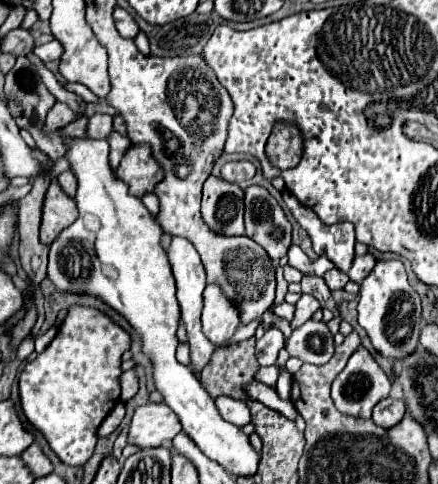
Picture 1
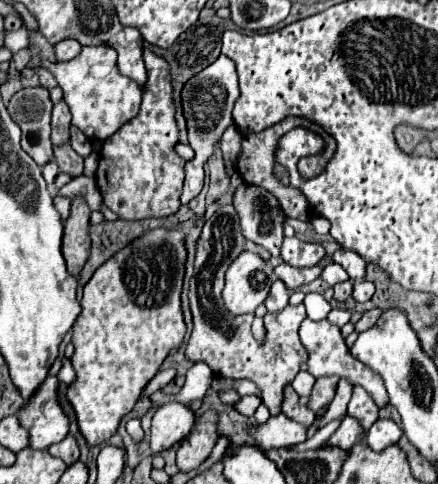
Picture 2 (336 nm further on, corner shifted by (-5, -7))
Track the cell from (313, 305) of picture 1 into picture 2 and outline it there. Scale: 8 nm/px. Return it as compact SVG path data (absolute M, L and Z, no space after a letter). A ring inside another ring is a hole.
M232 204L220 206L206 222L198 240L198 252L194 262L194 276L190 280L190 306L194 316L194 330L186 346L186 358L190 362L206 362L216 376L234 380L252 380L262 390L262 402L270 408L272 416L280 414L284 402L284 388L294 380L300 364L308 360L308 354L298 338L300 322L306 318L304 304L286 306L280 312L266 312L264 330L266 338L260 344L252 336L252 316L232 316L222 302L224 272L230 262L244 250L244 236L240 230L240 218Z

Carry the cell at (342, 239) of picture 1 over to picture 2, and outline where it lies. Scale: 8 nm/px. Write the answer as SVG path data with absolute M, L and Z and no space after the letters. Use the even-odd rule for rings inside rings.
M340 248L340 250L336 250L336 252L332 254L332 262L340 264L340 266L348 272L350 278L364 278L366 262L364 262L356 252Z

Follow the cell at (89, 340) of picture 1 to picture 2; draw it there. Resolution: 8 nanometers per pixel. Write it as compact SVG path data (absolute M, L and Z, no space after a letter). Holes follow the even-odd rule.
M170 228L148 230L146 234L124 246L120 252L116 252L110 260L106 260L84 286L82 314L74 324L72 336L72 344L76 348L72 366L78 374L78 380L68 388L68 400L76 412L80 432L90 446L100 444L118 430L122 418L134 408L142 390L156 376L164 358L172 348L178 348L182 344L186 324L182 316L180 294L186 272L186 258L186 232Z

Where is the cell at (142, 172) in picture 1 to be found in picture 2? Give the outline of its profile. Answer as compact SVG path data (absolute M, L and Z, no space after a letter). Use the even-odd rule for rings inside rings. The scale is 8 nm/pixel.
M144 50L148 80L144 88L142 108L136 118L124 124L116 136L102 142L102 152L96 170L96 184L104 204L124 220L164 218L180 208L186 160L176 154L178 124L172 100L172 78L168 62L150 50Z

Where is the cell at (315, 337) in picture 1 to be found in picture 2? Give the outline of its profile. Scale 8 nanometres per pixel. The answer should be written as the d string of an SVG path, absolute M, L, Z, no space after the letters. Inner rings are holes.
M306 318L302 324L300 324L300 342L302 346L306 348L308 352L308 372L314 376L314 378L320 378L320 376L340 376L340 378L346 378L348 382L352 384L360 384L372 398L374 402L384 408L388 406L388 392L384 388L384 380L380 380L380 376L376 372L372 372L372 368L368 368L366 364L360 364L358 360L352 358L342 334L340 334L340 328L330 324L328 320L320 320L320 322L314 322L310 318Z

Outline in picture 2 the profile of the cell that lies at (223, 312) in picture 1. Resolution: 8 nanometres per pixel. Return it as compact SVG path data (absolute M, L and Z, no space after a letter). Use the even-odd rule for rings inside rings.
M244 250L226 270L224 304L232 314L254 312L268 296L276 280L274 268L258 254Z

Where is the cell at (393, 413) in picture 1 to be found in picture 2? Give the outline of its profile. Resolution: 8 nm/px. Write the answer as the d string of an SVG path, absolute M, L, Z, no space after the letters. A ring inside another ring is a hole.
M380 418L366 432L366 444L372 450L382 450L382 448L388 448L388 446L396 444L400 436L402 436L402 430L400 430L400 426L396 422Z

